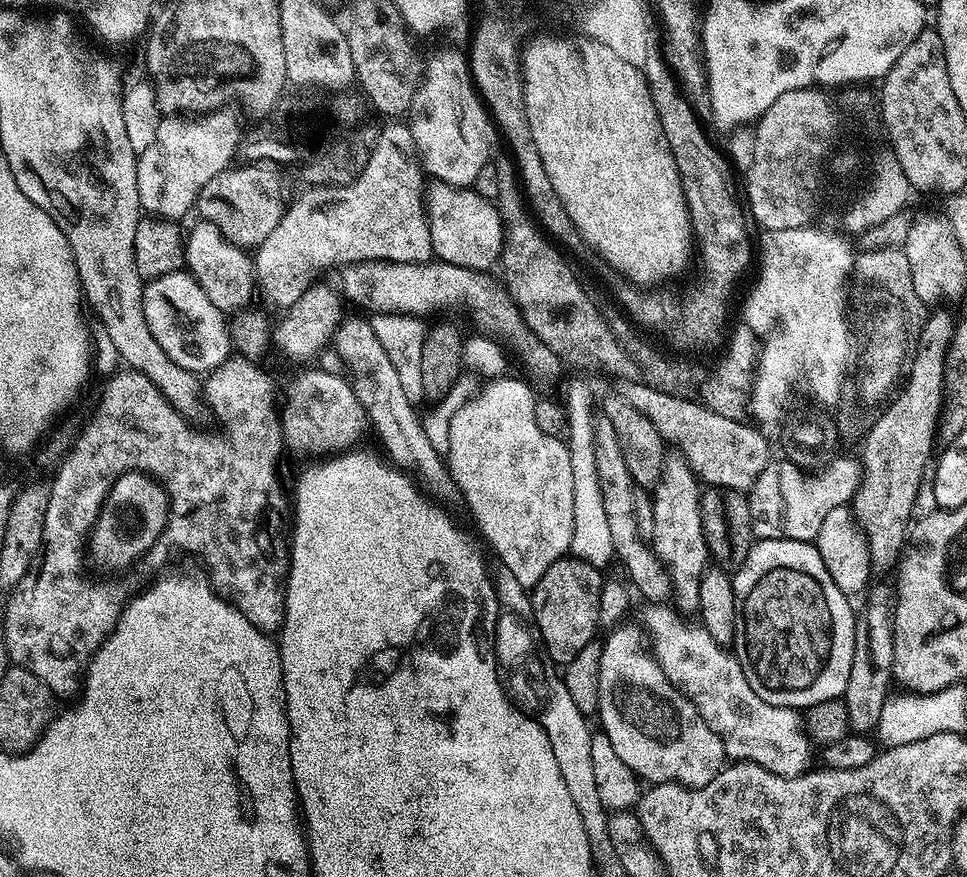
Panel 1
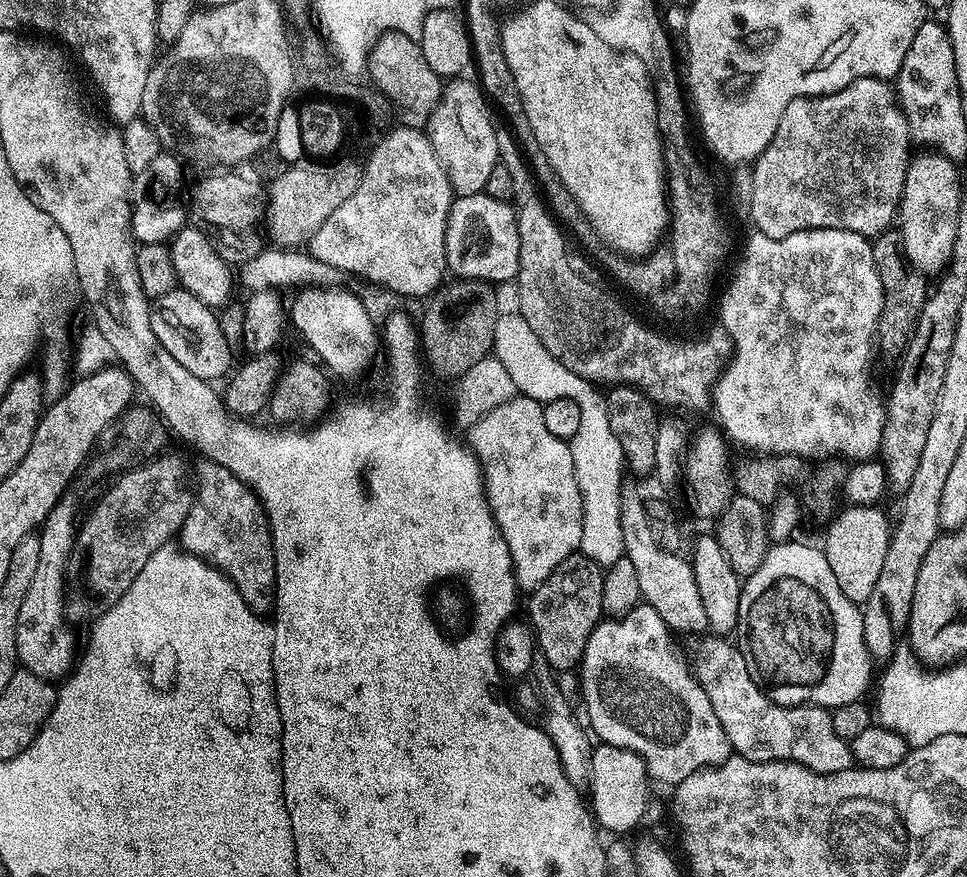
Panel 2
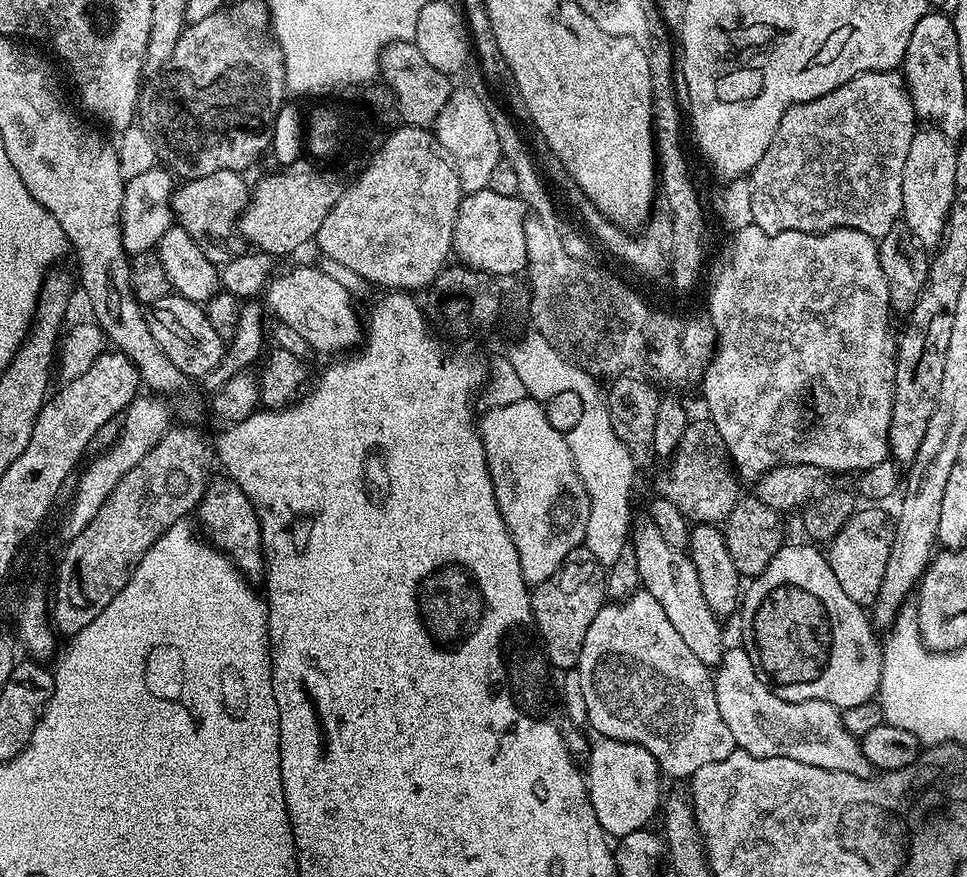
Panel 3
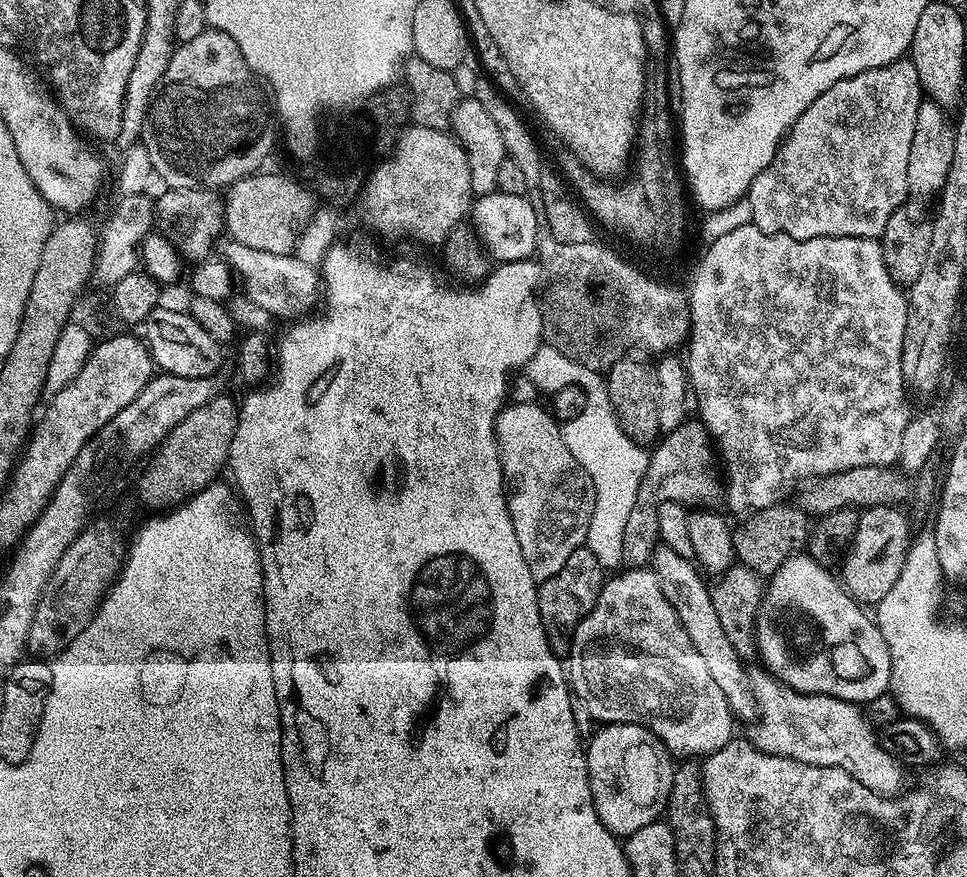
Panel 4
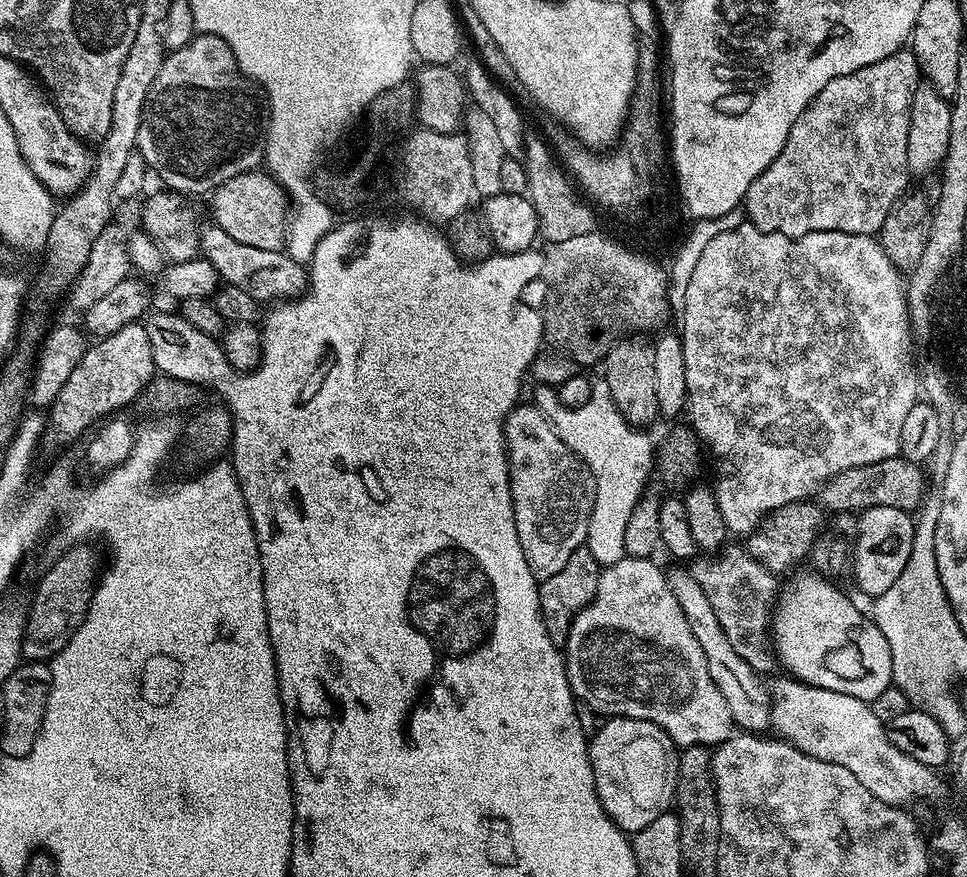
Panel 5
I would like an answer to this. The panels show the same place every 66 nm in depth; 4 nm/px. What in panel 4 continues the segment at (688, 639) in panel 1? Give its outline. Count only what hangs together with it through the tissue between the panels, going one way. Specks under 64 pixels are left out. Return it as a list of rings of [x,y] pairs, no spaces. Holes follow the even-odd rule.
[[[760,670],[753,680],[751,677],[750,692],[755,699],[756,696],[760,699],[760,721],[749,732],[746,732],[746,736],[758,750],[766,754],[794,758],[798,762],[806,762],[814,766],[841,768],[846,770],[846,774],[862,782],[862,786],[866,786],[880,796],[896,796],[901,791],[900,783],[904,780],[903,770],[905,771],[901,761],[882,750],[873,725],[868,722],[857,705],[852,704],[849,700],[839,700],[833,696],[796,692],[782,683],[777,683],[764,670]]]

